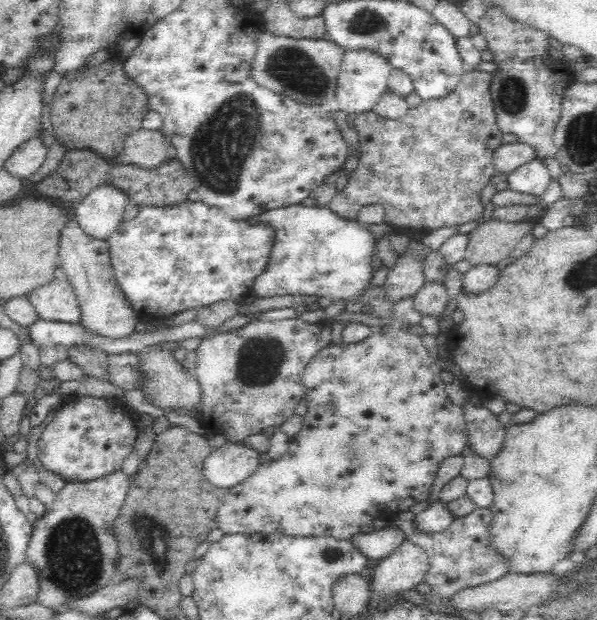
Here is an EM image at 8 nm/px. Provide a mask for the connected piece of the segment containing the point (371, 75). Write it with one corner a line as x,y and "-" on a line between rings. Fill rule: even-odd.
345,50
337,78
336,96
342,114
364,114
370,112
388,91
388,78
392,68
375,52

